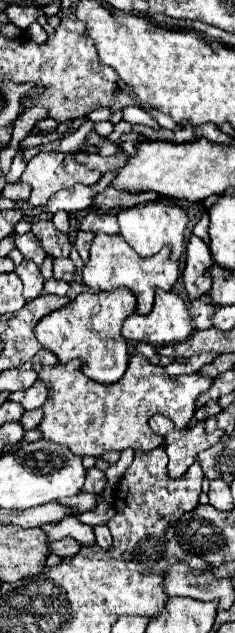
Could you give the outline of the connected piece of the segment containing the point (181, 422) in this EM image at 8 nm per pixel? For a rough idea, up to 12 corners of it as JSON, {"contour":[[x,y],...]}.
{"contour":[[143,356],[107,386],[81,362],[37,366],[45,440],[99,458],[163,444],[147,422],[187,428],[203,374]]}

